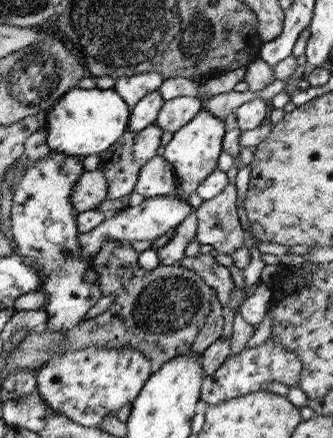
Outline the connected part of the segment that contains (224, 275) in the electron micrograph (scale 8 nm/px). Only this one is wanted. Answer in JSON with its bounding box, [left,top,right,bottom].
[177,249,235,308]

